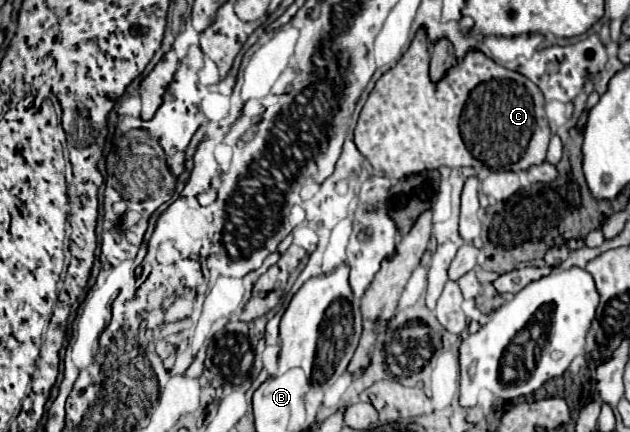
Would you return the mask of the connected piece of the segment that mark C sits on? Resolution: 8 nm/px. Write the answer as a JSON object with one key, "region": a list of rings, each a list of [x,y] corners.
{"region":[[[419,29],[399,63],[379,77],[361,109],[355,127],[357,149],[367,157],[375,171],[381,171],[391,181],[397,181],[411,173],[439,169],[443,165],[451,169],[485,165],[493,171],[525,171],[531,165],[545,161],[551,131],[543,111],[543,95],[533,81],[517,71],[497,65],[485,53],[471,49],[455,67],[445,73],[441,81],[435,83],[429,77],[427,47],[429,37],[425,29]]]}

